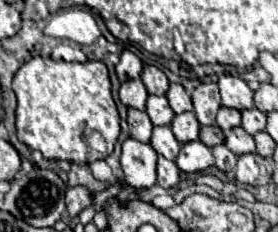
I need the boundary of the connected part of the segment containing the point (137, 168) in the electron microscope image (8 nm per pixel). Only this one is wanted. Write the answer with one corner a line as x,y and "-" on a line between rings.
128,138
122,144
124,180
132,188
148,188
156,184
156,150
150,144

